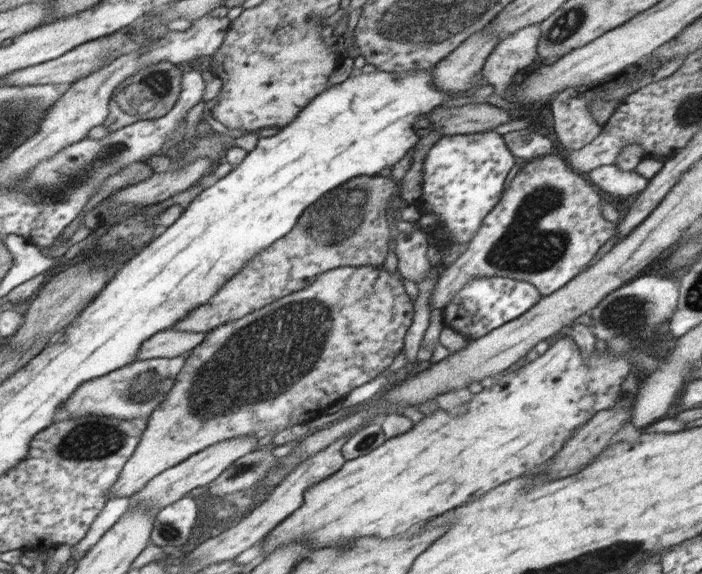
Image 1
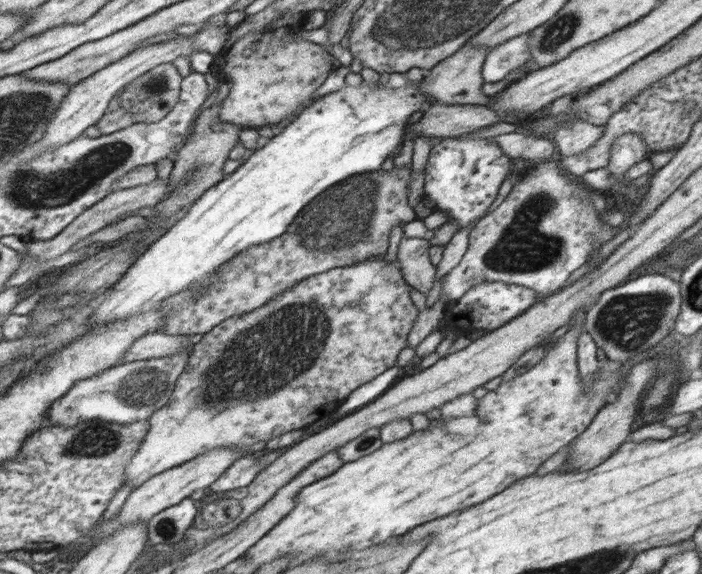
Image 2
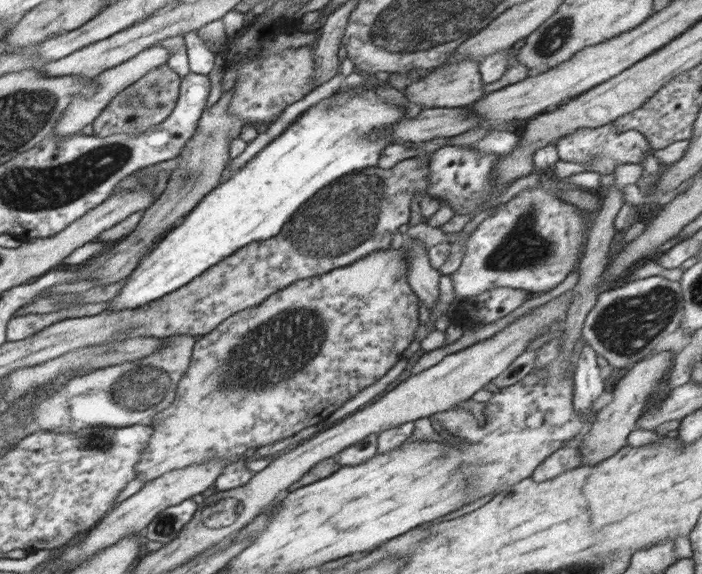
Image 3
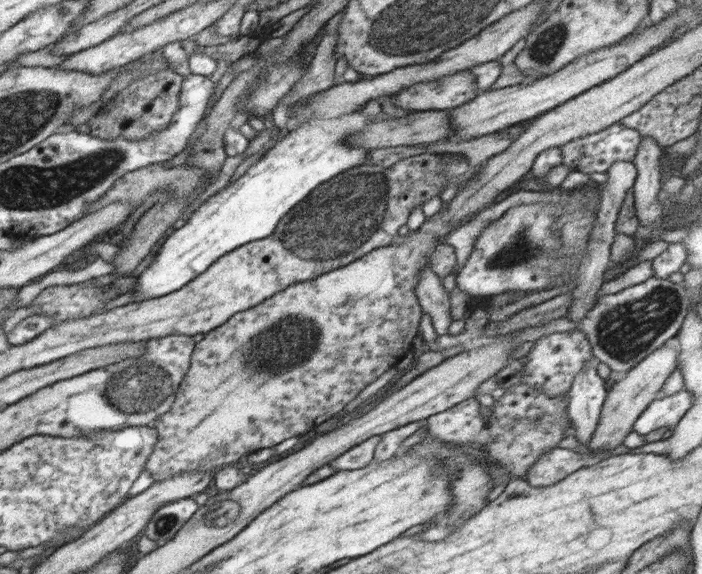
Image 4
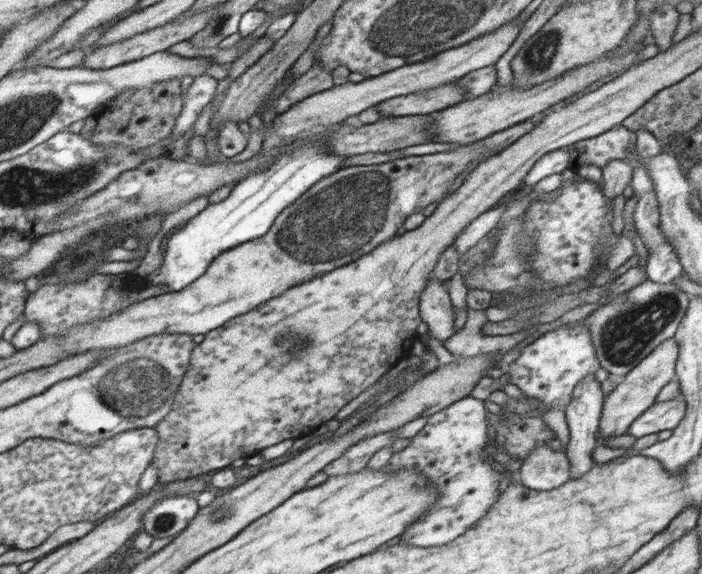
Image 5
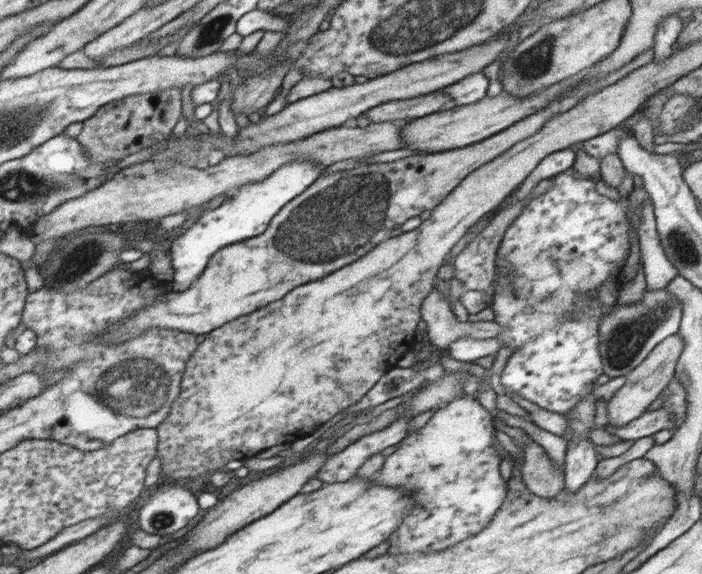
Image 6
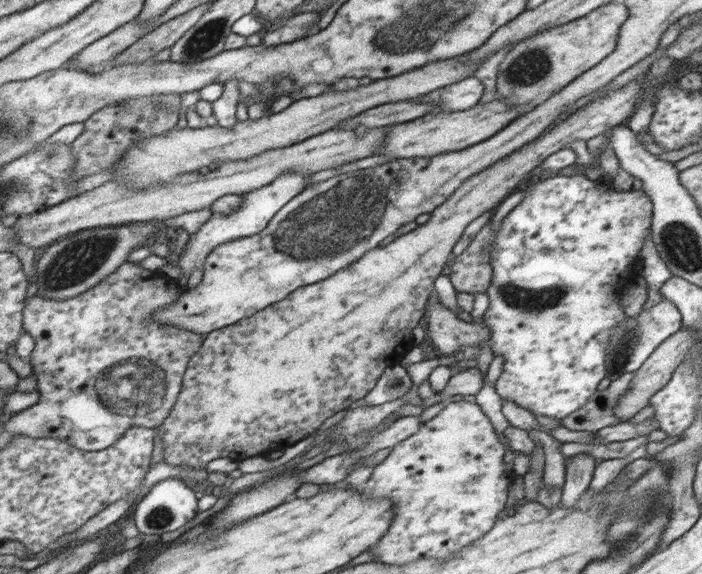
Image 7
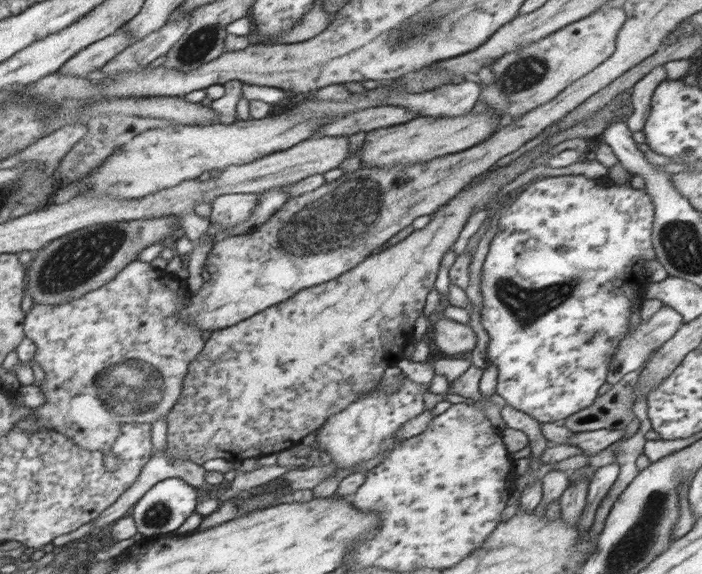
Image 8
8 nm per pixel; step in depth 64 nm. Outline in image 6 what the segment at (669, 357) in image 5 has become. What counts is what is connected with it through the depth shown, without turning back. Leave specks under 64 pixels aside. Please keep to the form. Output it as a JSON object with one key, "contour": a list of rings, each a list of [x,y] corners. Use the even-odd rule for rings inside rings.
{"contour":[[[673,334],[657,344],[643,362],[626,376],[626,383],[610,399],[608,407],[609,424],[621,427],[644,414],[646,408],[658,398],[658,395],[675,379],[677,360],[684,350],[684,339]]]}

